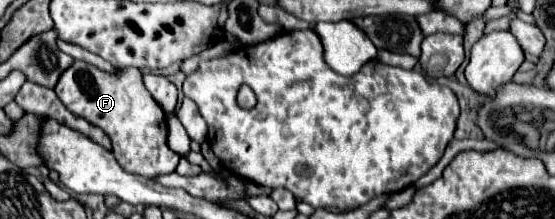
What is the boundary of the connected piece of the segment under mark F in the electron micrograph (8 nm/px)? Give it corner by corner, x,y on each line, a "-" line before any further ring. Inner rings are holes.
74,61
60,75
54,91
72,113
100,127
112,139
114,157
128,173
156,179
176,169
180,155
166,145
166,113
144,87
138,69
130,67
120,69
120,73
106,73
86,61

